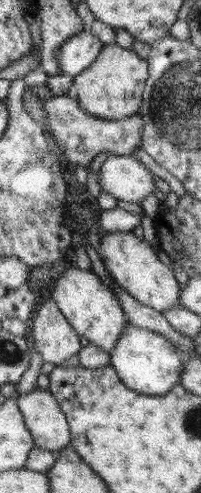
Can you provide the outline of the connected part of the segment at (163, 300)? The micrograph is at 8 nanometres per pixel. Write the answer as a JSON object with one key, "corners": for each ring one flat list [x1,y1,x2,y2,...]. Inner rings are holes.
{"corners":[[132,231,102,233,96,251,110,277,138,302,159,311,160,314,172,307,180,306,182,287,176,280,175,273,158,259,158,250,146,240,134,236]]}

